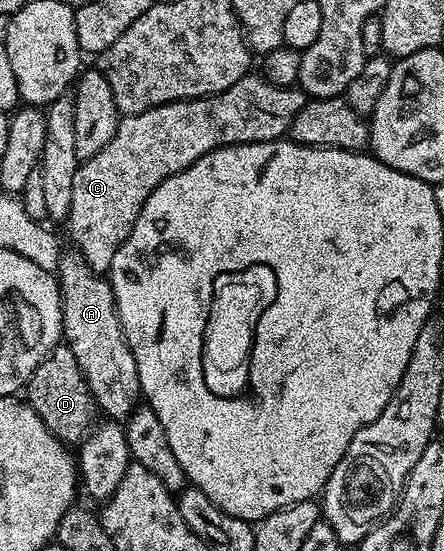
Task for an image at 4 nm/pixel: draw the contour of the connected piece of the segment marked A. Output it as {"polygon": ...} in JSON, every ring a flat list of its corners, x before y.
{"polygon":[[75,249,61,250,59,275,63,342,70,349,70,353,74,353,74,361,78,361,78,369,82,369,90,385,97,408,103,414,105,411,109,420,127,421,132,418,142,396,138,365,120,324,111,282,101,272,90,269,82,253]]}

